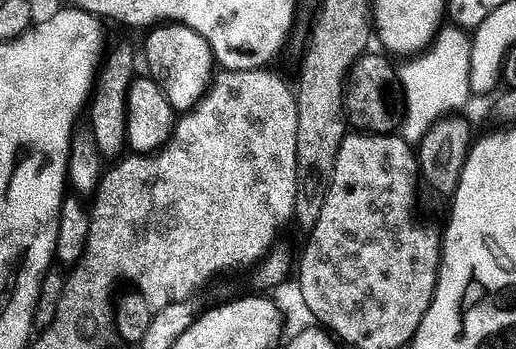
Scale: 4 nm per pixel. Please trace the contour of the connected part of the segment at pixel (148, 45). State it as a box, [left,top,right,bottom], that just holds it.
[141,24,217,114]

